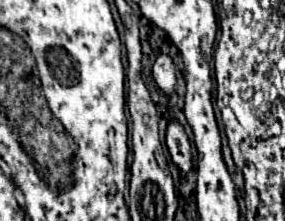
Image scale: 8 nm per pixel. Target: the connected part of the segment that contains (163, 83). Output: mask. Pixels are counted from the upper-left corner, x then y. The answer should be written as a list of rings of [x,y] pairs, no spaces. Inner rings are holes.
[[[160,54],[152,66],[152,76],[158,84],[158,88],[170,96],[174,94],[174,88],[176,88],[176,68],[174,68],[174,62],[168,54]]]

